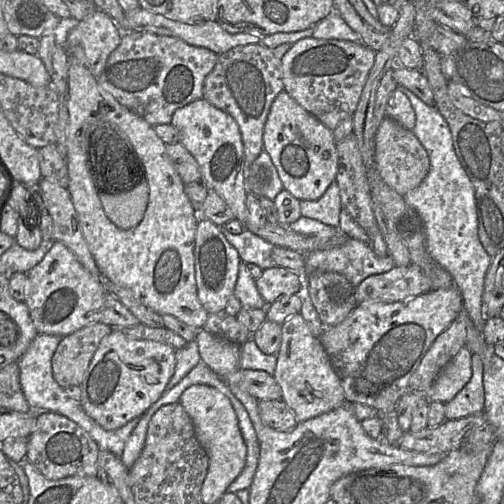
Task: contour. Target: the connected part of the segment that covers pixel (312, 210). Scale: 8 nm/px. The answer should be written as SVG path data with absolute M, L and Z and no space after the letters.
M332 182L319 199L300 201L300 209L302 217L318 220L338 228L342 205L337 182Z

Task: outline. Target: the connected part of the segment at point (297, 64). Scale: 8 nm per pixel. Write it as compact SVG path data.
M314 37L300 39L281 59L284 91L333 131L340 121L353 116L375 54L376 51L361 42Z

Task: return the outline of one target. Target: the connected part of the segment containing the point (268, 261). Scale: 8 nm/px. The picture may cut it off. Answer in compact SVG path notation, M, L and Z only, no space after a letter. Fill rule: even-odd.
M223 228L223 234L227 241L237 250L242 262L256 264L262 270L276 266L272 259L272 251L275 247L273 244L248 230L235 235Z

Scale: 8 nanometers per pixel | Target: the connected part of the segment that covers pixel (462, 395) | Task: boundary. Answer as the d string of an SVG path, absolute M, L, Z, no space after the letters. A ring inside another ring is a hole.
M476 353L472 354L471 367L470 381L451 401L445 403L446 420L457 420L484 412L483 362Z

